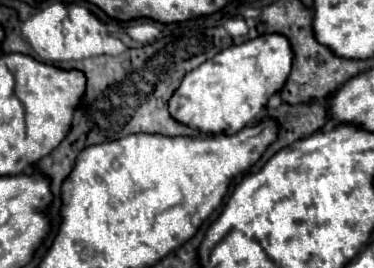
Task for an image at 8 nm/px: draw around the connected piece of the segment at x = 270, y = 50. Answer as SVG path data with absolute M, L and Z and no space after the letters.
M260 35L240 45L232 45L190 71L170 99L170 113L184 125L196 125L206 133L234 135L250 121L258 119L268 99L278 93L294 61L294 51L282 35Z

